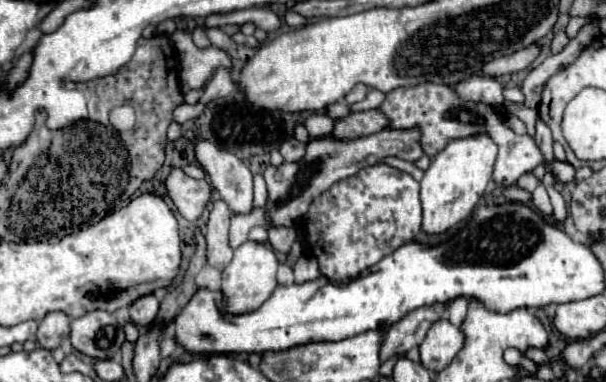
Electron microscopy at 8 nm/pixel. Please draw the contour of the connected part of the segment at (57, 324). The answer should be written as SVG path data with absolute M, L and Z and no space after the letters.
M49 312L37 330L37 342L41 348L55 350L69 336L71 318L65 312Z

